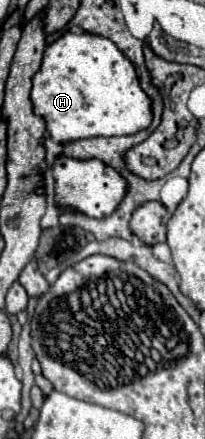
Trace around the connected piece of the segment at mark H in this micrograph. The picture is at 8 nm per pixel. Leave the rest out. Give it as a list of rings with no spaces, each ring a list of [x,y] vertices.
[[[66,32],[46,48],[42,68],[36,72],[32,82],[34,110],[48,122],[48,134],[56,142],[66,144],[94,136],[130,136],[152,124],[152,100],[142,90],[134,64],[116,48],[112,40],[104,36]]]

